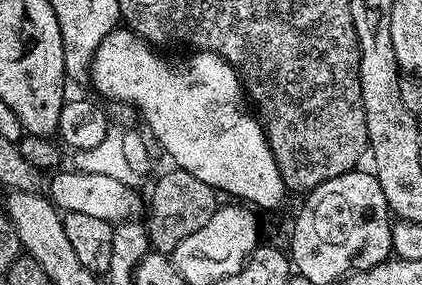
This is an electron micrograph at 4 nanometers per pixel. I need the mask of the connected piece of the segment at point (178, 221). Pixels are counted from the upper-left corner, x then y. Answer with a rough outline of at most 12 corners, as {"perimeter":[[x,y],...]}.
{"perimeter":[[189,171],[157,178],[145,225],[154,251],[207,225],[219,194]]}

